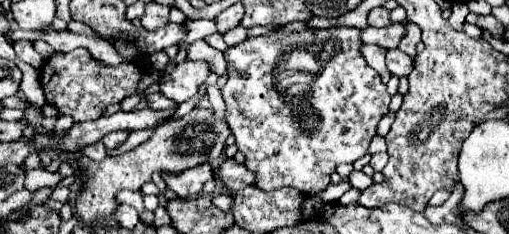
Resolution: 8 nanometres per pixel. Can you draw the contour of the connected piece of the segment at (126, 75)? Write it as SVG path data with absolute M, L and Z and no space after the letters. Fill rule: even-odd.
M85 47L71 53L55 53L41 69L41 87L45 99L59 109L61 115L71 115L75 121L99 119L103 109L111 103L119 103L123 97L133 95L143 79L143 65L135 61L123 61L119 65L103 65Z

